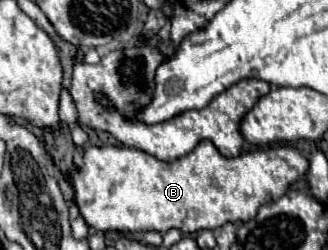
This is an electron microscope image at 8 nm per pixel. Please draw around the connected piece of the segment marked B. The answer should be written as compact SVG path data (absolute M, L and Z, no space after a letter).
M201 140L189 154L173 162L161 162L143 150L127 146L87 146L83 150L81 168L73 168L65 174L69 186L75 194L75 204L87 222L87 226L97 232L167 232L171 228L181 230L183 234L195 234L199 230L213 230L225 222L247 222L257 214L259 206L285 194L287 186L301 178L307 170L307 160L291 146L261 148L243 152L235 158L225 158L209 142Z

